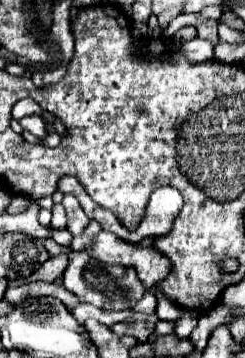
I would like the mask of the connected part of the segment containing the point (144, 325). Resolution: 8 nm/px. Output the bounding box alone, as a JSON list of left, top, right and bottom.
[111,312,159,342]

